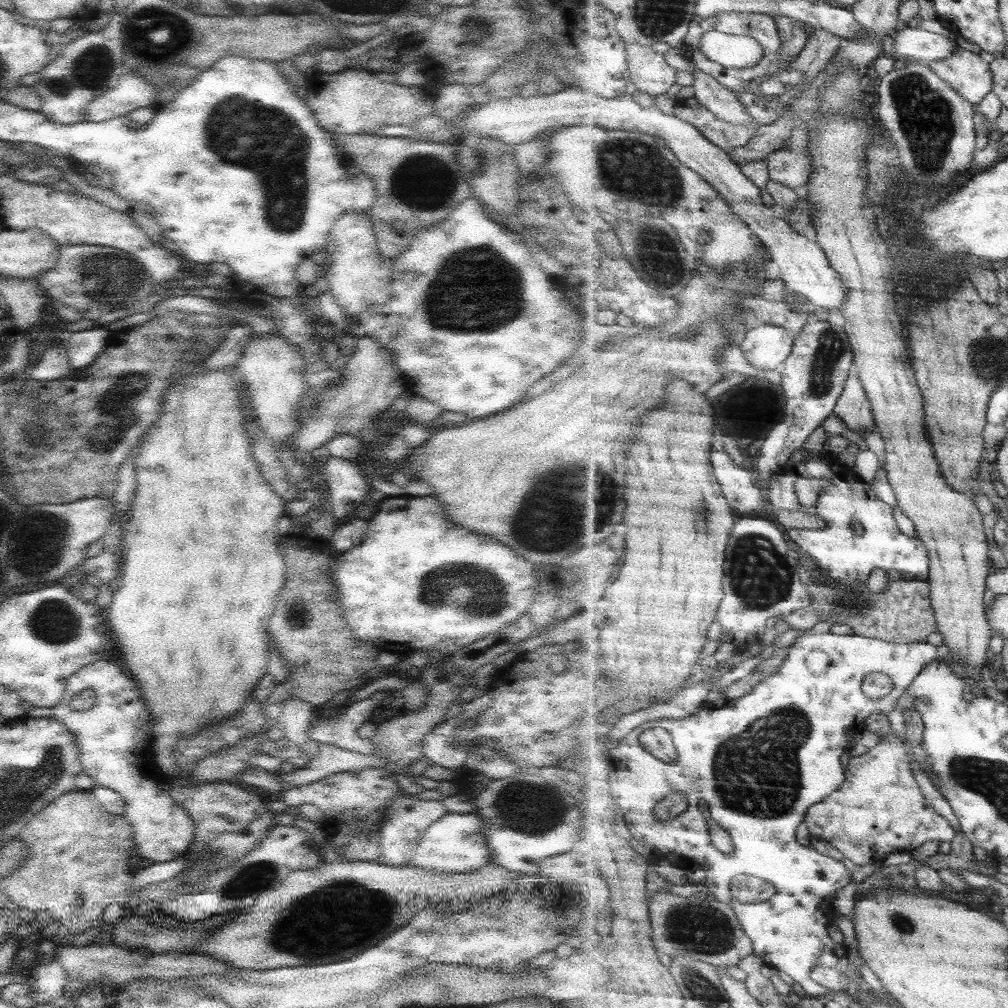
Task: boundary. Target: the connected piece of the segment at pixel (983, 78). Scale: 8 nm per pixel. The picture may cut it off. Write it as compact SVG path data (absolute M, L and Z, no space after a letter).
M961 47L951 58L932 62L929 68L965 100L975 105L990 94L995 84L990 63L985 62L979 53Z

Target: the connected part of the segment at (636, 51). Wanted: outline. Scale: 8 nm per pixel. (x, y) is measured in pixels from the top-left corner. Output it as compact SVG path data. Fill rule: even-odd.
M626 44L626 49L632 90L661 96L677 82L676 69L667 64L663 53L641 44Z

